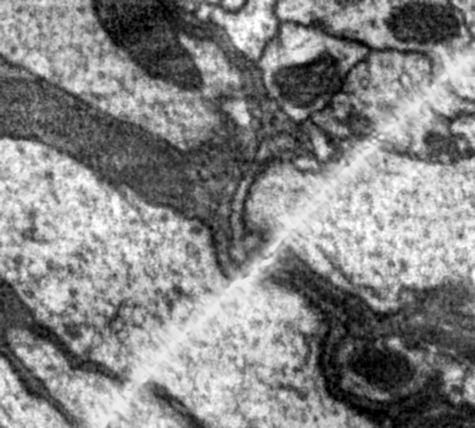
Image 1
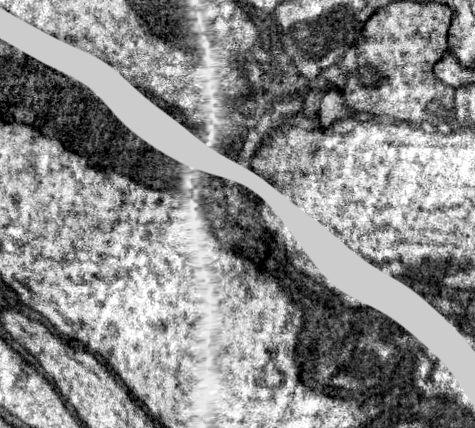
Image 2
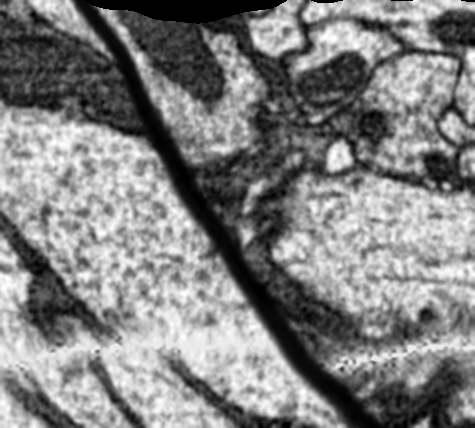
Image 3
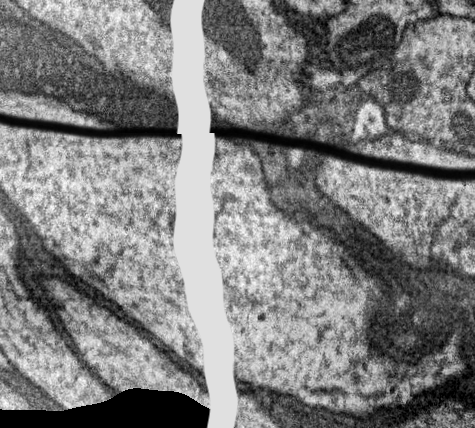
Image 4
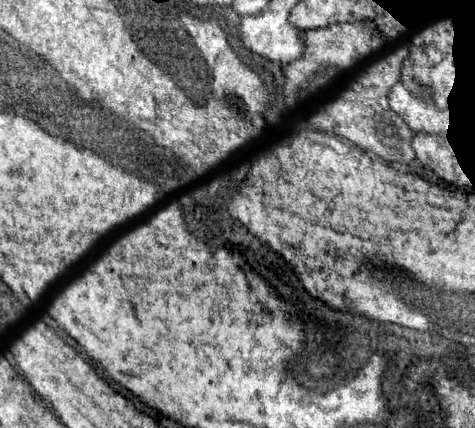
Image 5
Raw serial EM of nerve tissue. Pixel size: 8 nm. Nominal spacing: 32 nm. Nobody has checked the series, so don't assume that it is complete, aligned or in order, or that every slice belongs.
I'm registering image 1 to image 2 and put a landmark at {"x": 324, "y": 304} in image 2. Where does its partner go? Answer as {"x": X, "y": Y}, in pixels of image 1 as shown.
{"x": 354, "y": 310}

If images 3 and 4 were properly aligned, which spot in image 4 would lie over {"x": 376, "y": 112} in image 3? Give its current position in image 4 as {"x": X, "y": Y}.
{"x": 406, "y": 77}

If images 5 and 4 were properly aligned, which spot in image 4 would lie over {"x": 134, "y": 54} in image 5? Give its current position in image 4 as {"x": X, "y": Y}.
{"x": 155, "y": 23}

